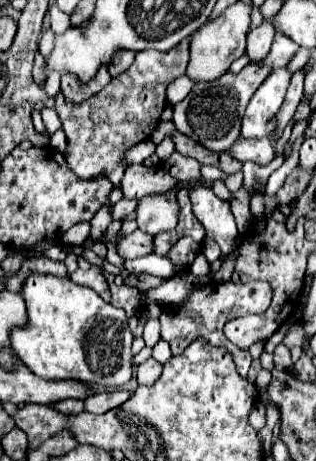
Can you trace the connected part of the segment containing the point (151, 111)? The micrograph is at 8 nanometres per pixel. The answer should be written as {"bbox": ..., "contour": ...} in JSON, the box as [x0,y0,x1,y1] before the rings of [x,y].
{"bbox":[55,39,189,183],"contour":[[[185,39],[183,43],[179,43],[179,47],[167,53],[159,53],[155,49],[139,51],[133,65],[123,71],[123,75],[113,77],[103,91],[83,103],[69,103],[63,91],[55,95],[55,109],[67,135],[65,157],[75,175],[91,179],[99,173],[105,173],[111,183],[121,183],[125,165],[119,165],[119,159],[129,147],[151,137],[151,131],[157,127],[167,103],[165,89],[171,81],[185,73],[187,61],[189,39]]]}

